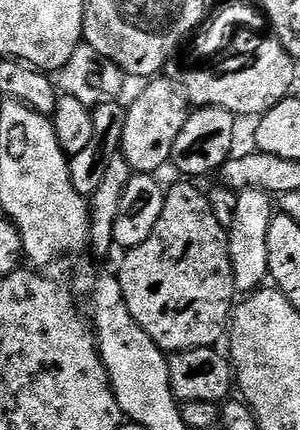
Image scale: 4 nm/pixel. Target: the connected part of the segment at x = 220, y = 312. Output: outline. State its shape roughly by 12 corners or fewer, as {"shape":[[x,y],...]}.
{"shape":[[204,189],[165,190],[116,271],[166,352],[216,347],[235,305]]}

